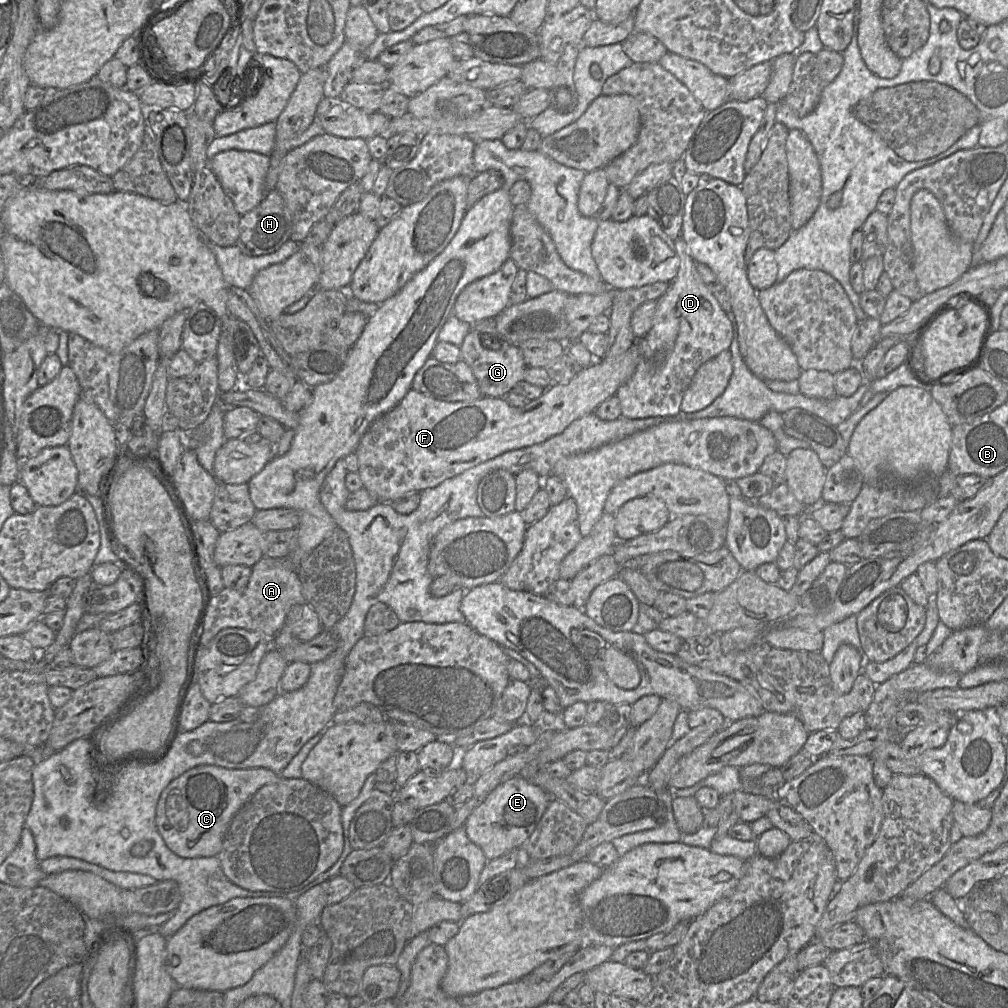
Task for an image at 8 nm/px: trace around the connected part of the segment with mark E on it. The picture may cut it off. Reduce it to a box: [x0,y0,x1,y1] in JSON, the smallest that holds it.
[463,776,550,860]

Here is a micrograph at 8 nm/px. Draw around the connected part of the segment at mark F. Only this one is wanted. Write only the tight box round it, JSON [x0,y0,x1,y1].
[354,341,640,503]

